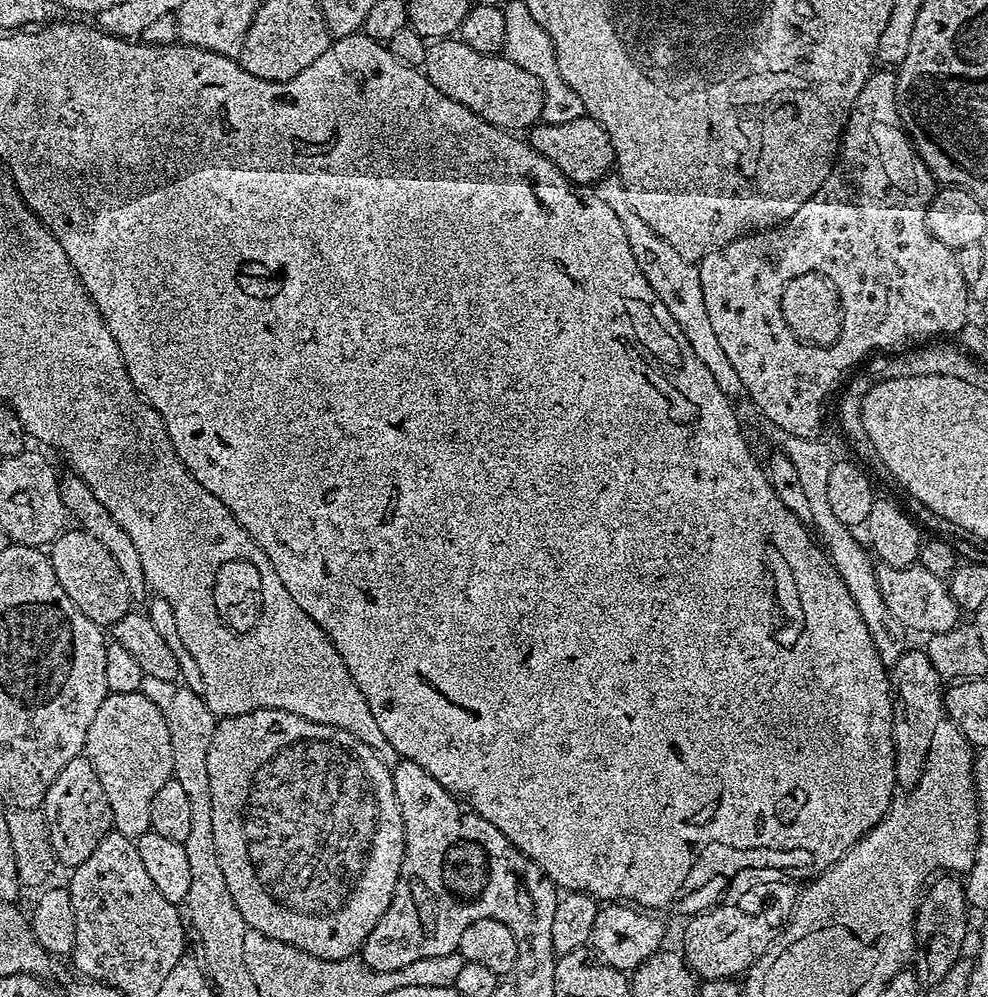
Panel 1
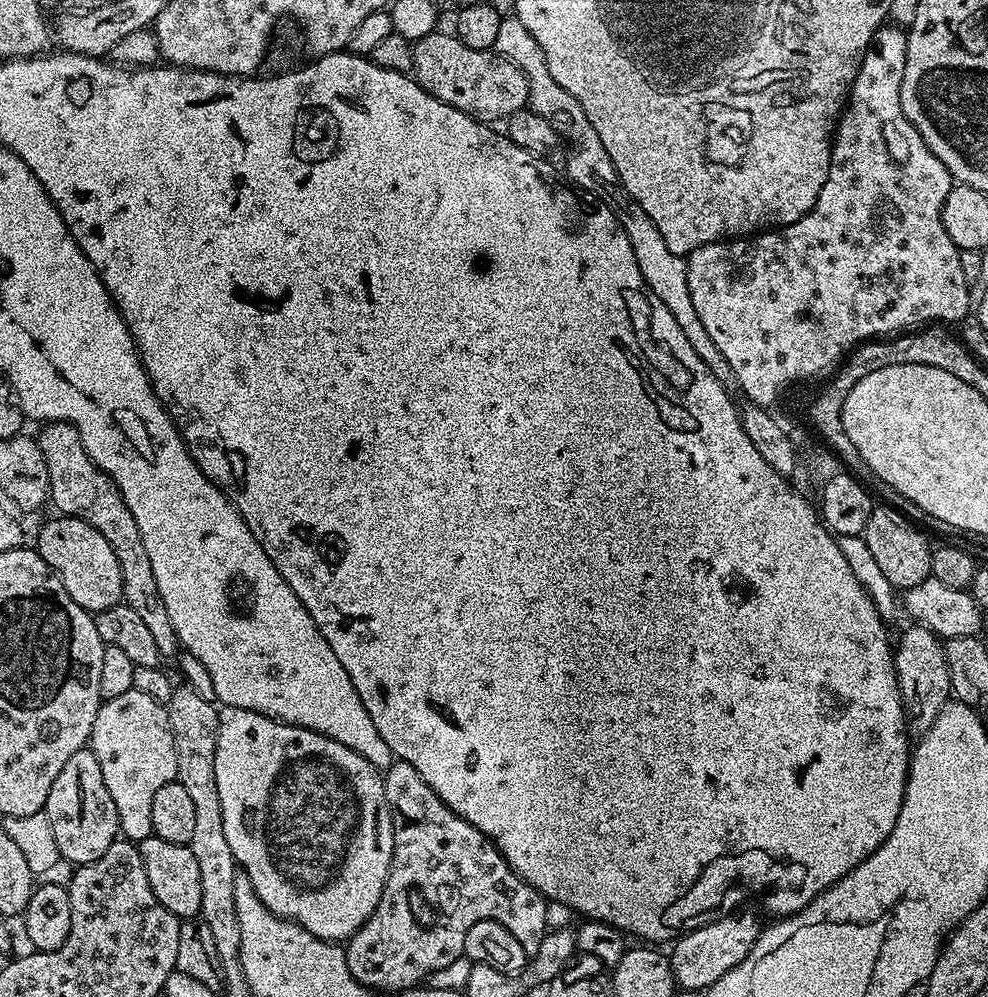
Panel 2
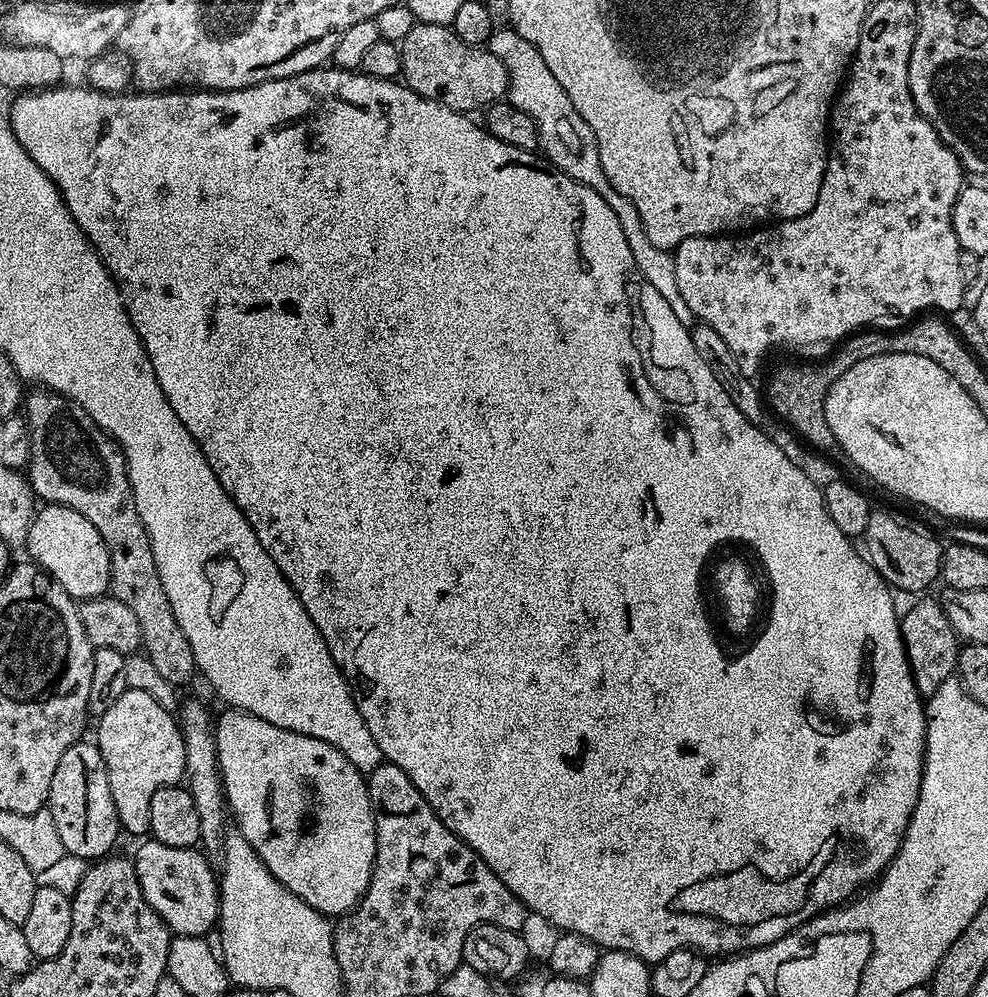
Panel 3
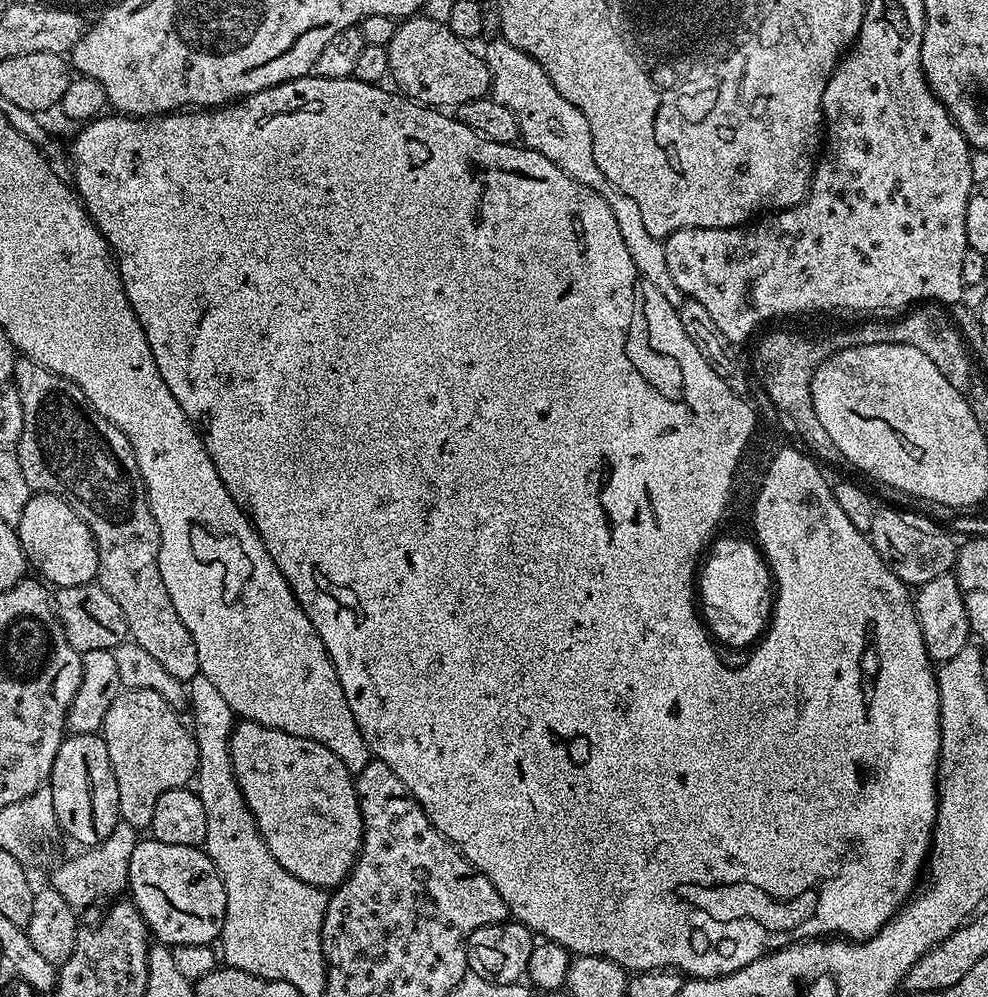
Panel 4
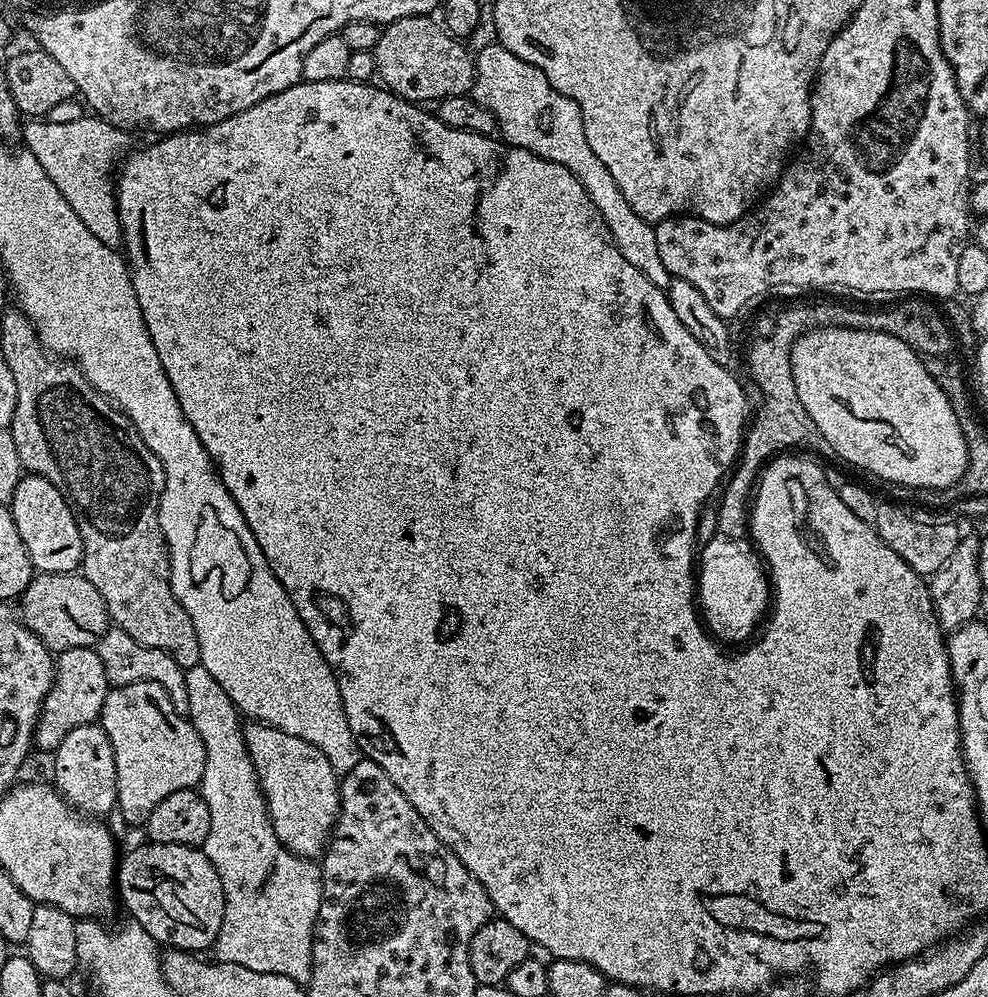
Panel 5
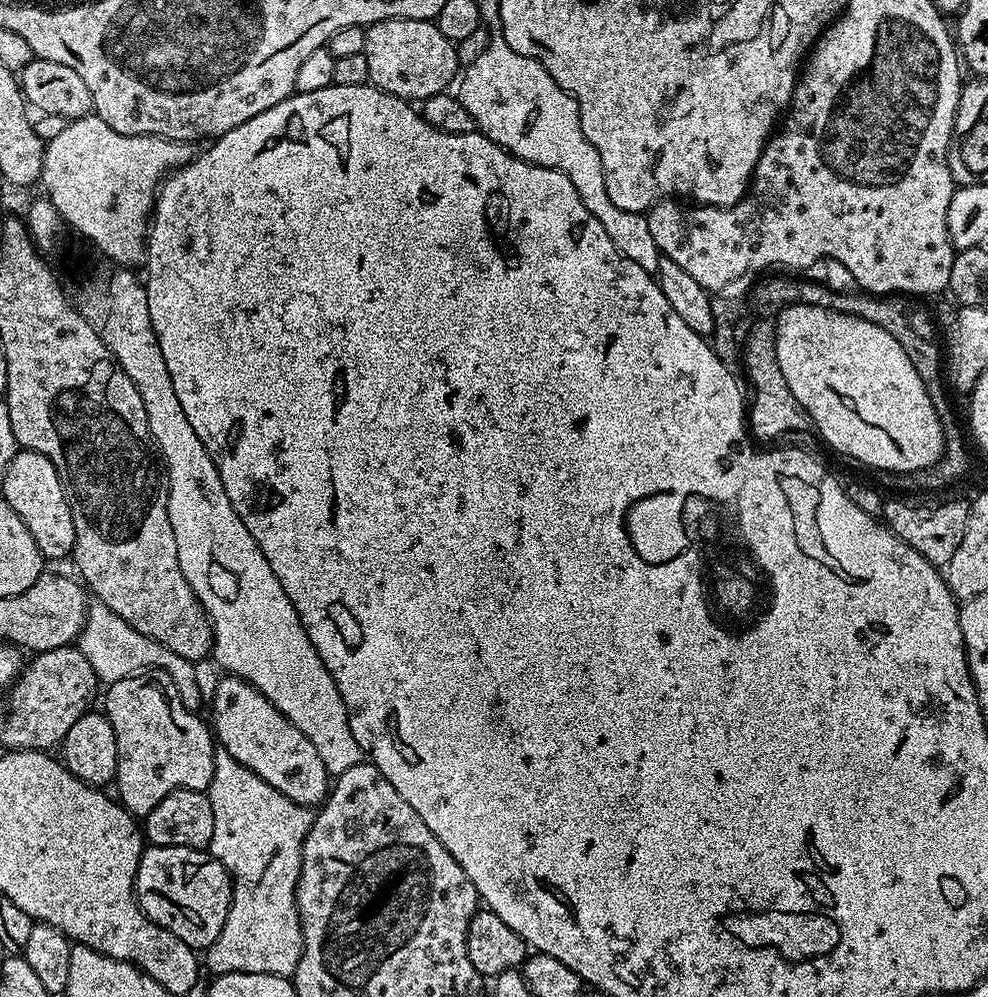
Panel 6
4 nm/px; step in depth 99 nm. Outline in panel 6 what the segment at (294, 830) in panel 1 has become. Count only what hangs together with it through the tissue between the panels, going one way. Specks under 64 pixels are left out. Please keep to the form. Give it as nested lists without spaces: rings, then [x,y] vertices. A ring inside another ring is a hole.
[[[225,675],[218,682],[216,691],[211,693],[210,700],[210,724],[214,729],[215,739],[223,751],[229,752],[235,760],[242,762],[242,766],[258,774],[258,778],[274,786],[274,790],[286,794],[286,798],[290,798],[295,804],[316,806],[327,797],[330,791],[330,777],[326,766],[322,766],[322,758],[318,758],[318,750],[314,750],[314,745],[306,738],[306,734],[302,734],[298,726],[291,724],[258,689],[236,676]]]

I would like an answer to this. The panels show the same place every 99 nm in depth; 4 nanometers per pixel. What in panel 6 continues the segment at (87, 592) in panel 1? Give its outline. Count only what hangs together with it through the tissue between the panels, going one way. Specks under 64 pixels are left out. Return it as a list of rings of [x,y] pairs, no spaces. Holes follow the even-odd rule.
[[[27,450],[17,451],[16,457],[6,466],[6,478],[2,481],[2,498],[22,518],[26,530],[30,530],[30,538],[38,546],[40,555],[45,561],[60,560],[71,557],[74,546],[74,518],[70,514],[70,506],[66,502],[66,494],[62,482],[58,478],[58,470],[50,458],[40,452]]]

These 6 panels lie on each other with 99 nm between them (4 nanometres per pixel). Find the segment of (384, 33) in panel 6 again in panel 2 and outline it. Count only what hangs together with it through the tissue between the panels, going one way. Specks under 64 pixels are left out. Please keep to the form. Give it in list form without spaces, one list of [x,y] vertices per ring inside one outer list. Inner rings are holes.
[[[437,30],[412,46],[414,66],[411,75],[434,98],[462,110],[481,124],[491,125],[492,120],[507,121],[528,102],[526,78],[518,66],[495,51],[470,50],[451,31]]]

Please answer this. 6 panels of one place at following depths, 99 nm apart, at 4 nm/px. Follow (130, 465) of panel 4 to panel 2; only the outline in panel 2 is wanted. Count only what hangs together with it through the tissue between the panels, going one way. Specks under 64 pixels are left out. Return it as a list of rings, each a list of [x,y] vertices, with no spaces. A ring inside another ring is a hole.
[[[53,420],[41,428],[44,429],[38,435],[38,443],[42,458],[46,458],[51,507],[56,507],[57,513],[85,520],[98,530],[98,534],[102,534],[102,538],[106,538],[106,542],[110,542],[114,558],[118,558],[118,566],[122,570],[123,603],[129,604],[142,617],[142,623],[154,637],[161,657],[175,657],[181,651],[180,639],[170,622],[170,614],[166,614],[166,602],[162,602],[158,594],[158,582],[154,582],[154,569],[150,567],[138,522],[134,522],[134,514],[130,514],[130,506],[126,506],[120,488],[93,462],[90,454],[86,454],[82,438],[73,424],[67,420]]]

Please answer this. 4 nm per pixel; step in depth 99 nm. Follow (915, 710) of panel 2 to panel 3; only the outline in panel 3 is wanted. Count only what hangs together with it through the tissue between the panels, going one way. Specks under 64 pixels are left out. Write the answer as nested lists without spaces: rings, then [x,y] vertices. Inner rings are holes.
[[[922,598],[914,610],[902,617],[900,632],[904,636],[904,649],[908,655],[908,664],[912,668],[912,677],[921,697],[927,698],[942,686],[942,682],[953,679],[956,663],[960,657],[962,641],[957,636],[950,618],[946,618],[943,603],[936,604],[928,598]]]

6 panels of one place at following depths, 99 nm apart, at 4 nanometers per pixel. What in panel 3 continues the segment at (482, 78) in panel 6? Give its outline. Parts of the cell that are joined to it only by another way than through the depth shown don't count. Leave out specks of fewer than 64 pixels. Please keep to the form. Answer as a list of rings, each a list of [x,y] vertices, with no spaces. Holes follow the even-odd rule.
[[[511,26],[493,31],[486,47],[490,54],[494,54],[494,58],[498,58],[498,62],[502,62],[502,66],[506,66],[507,103],[518,106],[522,114],[530,114],[530,118],[534,118],[534,126],[538,126],[539,151],[543,159],[559,172],[590,186],[590,190],[606,198],[610,210],[614,210],[614,214],[618,214],[618,222],[622,222],[622,234],[626,234],[630,254],[634,254],[634,262],[644,275],[644,280],[654,286],[654,290],[658,290],[662,298],[666,298],[670,310],[674,310],[674,315],[678,317],[678,322],[691,325],[694,320],[692,311],[690,306],[686,306],[682,294],[678,294],[678,282],[674,279],[673,253],[658,250],[658,246],[654,246],[654,242],[646,238],[646,226],[642,226],[642,218],[638,218],[634,202],[622,198],[618,190],[610,186],[602,170],[602,158],[598,158],[598,142],[594,138],[594,130],[590,130],[582,114],[574,110],[574,102],[570,102],[566,90],[562,90],[558,83],[558,78],[554,78],[550,66],[546,66],[546,61],[542,59],[542,54],[538,54],[538,50],[534,50],[534,46],[530,46],[530,42],[526,42],[526,38],[522,38],[522,34],[518,34]]]

